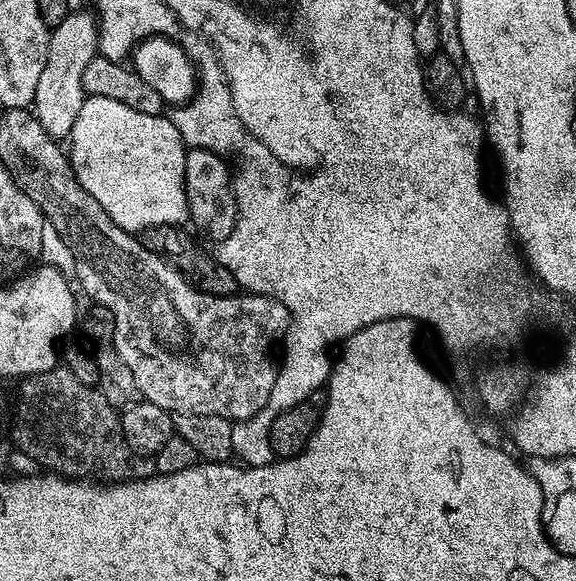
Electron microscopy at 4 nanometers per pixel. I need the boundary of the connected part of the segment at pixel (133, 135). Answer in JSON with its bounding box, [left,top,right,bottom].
[69,95,188,233]

